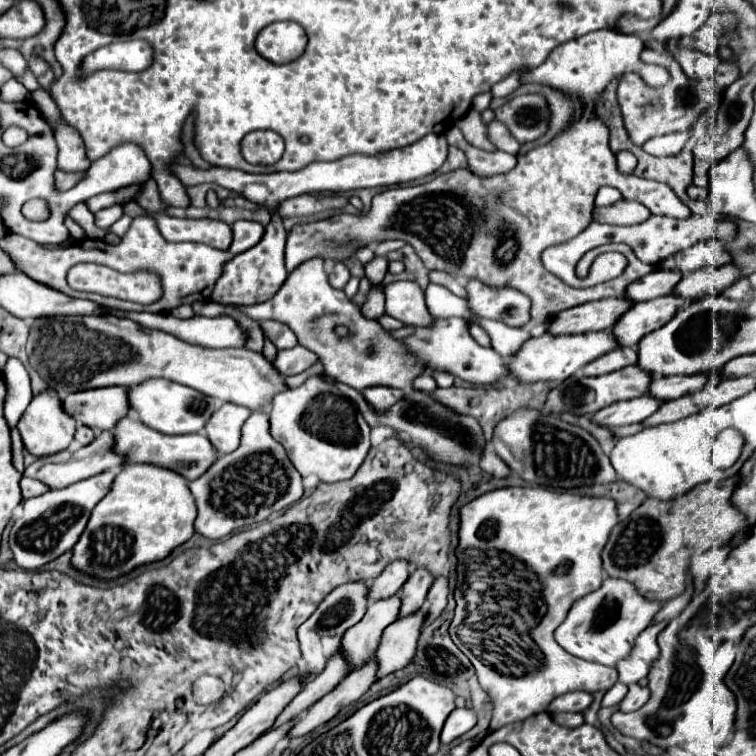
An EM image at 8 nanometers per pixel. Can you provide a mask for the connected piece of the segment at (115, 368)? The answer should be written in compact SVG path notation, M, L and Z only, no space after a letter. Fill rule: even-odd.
M116 316L36 318L30 328L26 350L30 366L60 396L104 386L134 386L144 382L144 378L168 378L222 402L236 402L250 410L264 410L280 390L286 390L280 372L268 364L262 354L246 348L216 350L188 344L162 330L144 328L132 320Z

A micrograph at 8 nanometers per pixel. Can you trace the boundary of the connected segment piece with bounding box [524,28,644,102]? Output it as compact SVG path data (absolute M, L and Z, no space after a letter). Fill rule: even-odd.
M604 28L598 32L584 34L582 38L576 38L552 50L552 54L546 58L542 66L534 68L524 76L524 82L544 82L556 86L558 90L564 90L566 94L576 94L576 98L584 98L584 102L597 102L612 78L634 70L634 66L640 62L642 50L644 50L644 42L640 36L622 34L618 30Z

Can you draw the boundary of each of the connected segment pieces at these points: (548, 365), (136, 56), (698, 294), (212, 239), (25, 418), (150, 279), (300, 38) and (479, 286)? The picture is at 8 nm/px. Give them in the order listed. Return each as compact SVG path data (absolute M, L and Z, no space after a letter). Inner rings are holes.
M608 330L584 332L584 334L560 334L560 336L544 334L540 338L530 338L528 346L524 346L524 350L520 350L520 354L516 354L516 358L508 360L508 368L512 370L516 380L524 382L524 384L546 382L546 380L562 382L568 376L572 376L576 370L586 366L588 362L608 354L614 348L618 348L618 342Z
M128 40L104 46L86 56L86 60L82 62L82 72L90 74L102 68L142 72L150 64L152 64L152 46L146 40Z
M726 264L720 268L704 268L686 274L686 278L676 286L674 294L684 296L688 300L700 300L704 296L716 296L728 286L732 286L742 276L736 264Z
M150 214L156 218L160 232L168 242L202 242L216 250L228 250L232 244L232 228L216 220L180 220L166 214Z
M46 390L32 398L30 406L26 408L26 412L22 414L22 418L18 422L18 430L22 436L24 448L30 454L42 458L42 456L50 456L60 450L66 450L70 446L70 442L74 438L74 430L76 430L76 420L68 418L68 414L64 414L58 394L54 394L52 390Z
M76 264L68 272L68 284L74 290L88 290L140 304L152 304L162 296L160 276L152 270L120 274L98 264Z
M274 22L256 36L256 50L274 64L296 60L306 48L306 34L296 22Z
M476 280L468 282L466 290L468 304L478 316L502 320L508 326L526 326L530 322L530 300L524 294L512 288L492 290Z

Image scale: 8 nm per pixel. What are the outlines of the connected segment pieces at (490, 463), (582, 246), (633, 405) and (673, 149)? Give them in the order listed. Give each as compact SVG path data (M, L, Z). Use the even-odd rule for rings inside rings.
M486 446L486 450L480 454L480 468L486 470L488 474L496 476L496 478L504 478L510 474L508 466L504 466L504 462L496 456L492 446Z
M650 216L646 222L642 224L634 224L634 226L610 226L610 224L598 224L598 222L592 222L582 234L578 234L576 238L572 238L572 248L566 246L566 258L570 264L578 264L578 260L592 248L600 246L600 244L610 244L610 242L624 242L628 244L636 258L646 262L646 264L660 264L664 258L676 254L676 250L684 250L700 240L706 240L706 238L716 238L720 240L722 244L728 242L728 238L732 238L732 234L736 232L736 226L734 222L730 220L720 220L720 222L710 222L708 218L704 216L690 216L688 220L674 220L674 218L666 218L666 216Z
M640 396L640 398L610 404L608 408L602 408L600 412L596 412L592 418L596 418L596 422L604 422L604 426L618 428L618 426L642 422L644 418L652 416L660 406L662 406L660 398Z
M674 132L668 136L656 136L656 138L650 138L648 142L644 142L642 150L652 156L676 156L676 154L680 154L680 150L688 142L688 138L690 138L688 132Z

